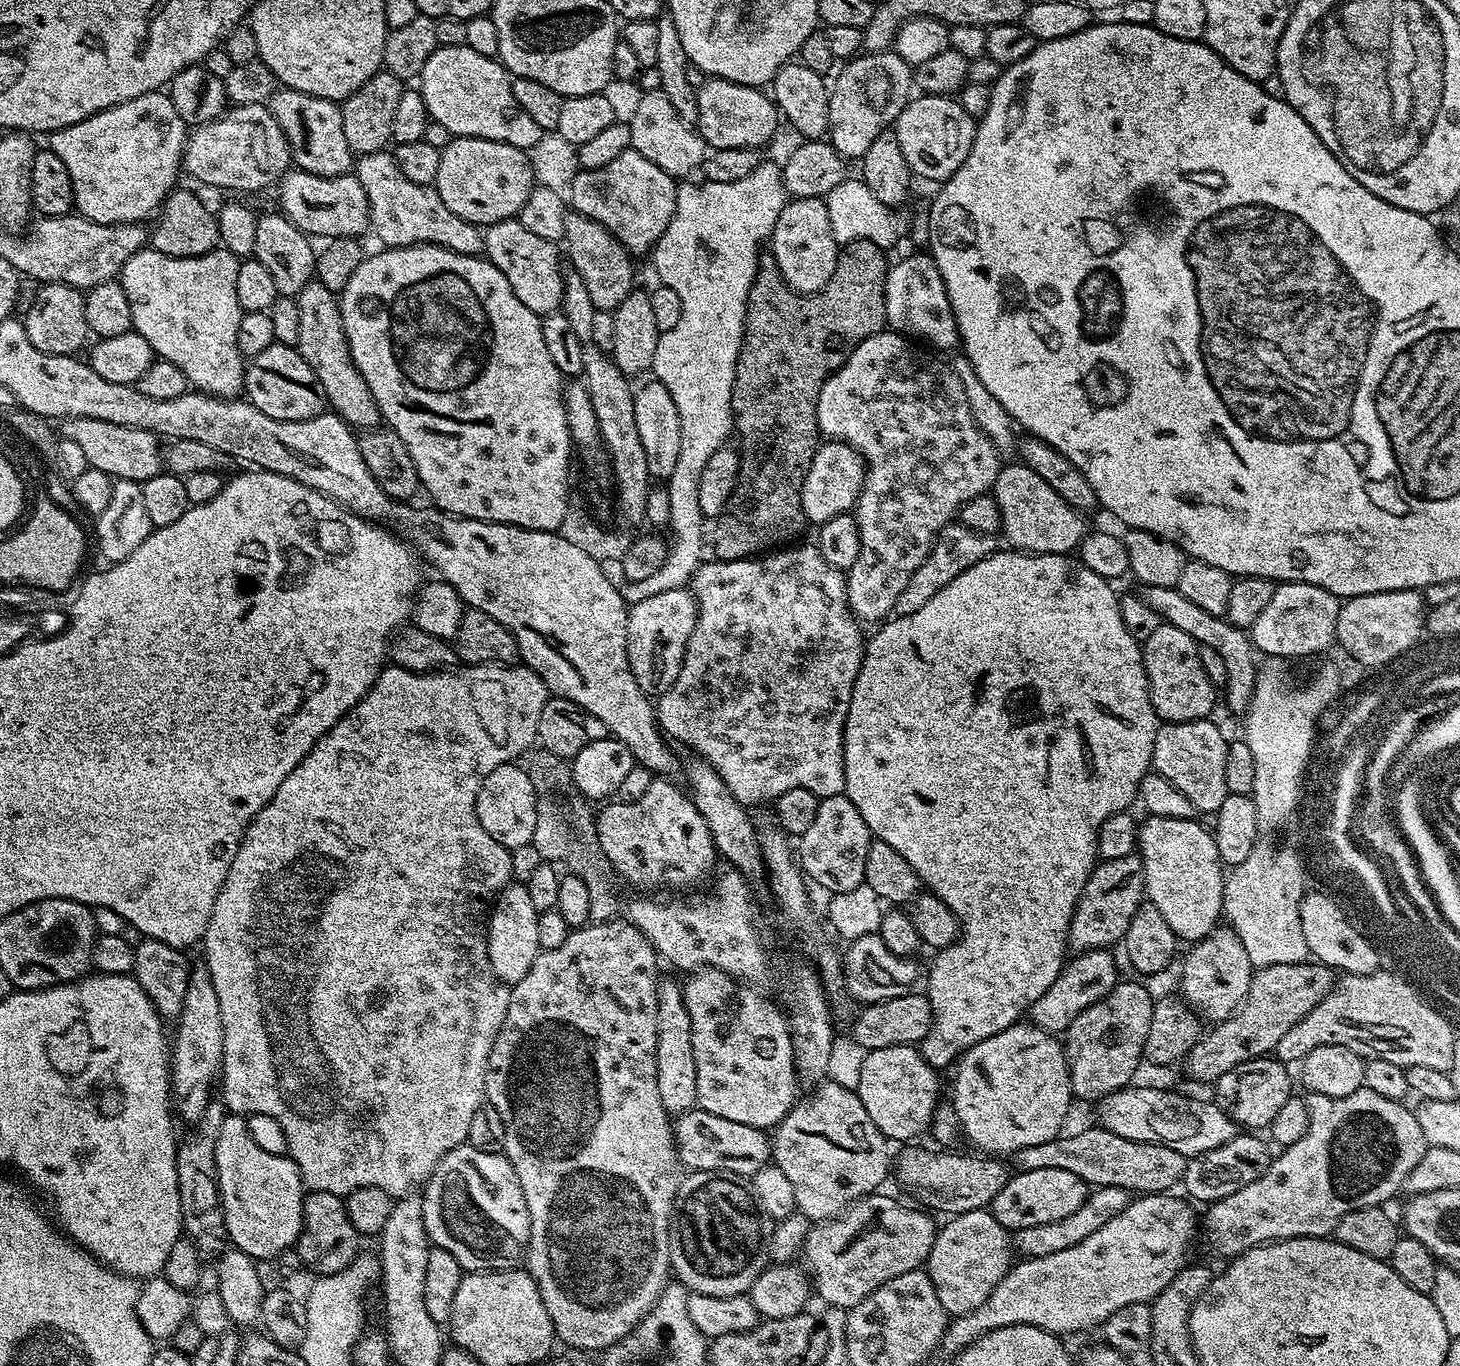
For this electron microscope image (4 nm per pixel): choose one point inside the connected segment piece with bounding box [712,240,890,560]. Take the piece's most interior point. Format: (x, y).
(793, 342)

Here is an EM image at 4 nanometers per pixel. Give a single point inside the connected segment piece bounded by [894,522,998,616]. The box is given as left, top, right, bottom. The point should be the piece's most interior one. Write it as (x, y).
(957, 548)

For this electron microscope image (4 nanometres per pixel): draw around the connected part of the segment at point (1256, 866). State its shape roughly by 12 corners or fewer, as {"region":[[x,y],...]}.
{"region":[[1257,843],[1224,877],[1223,919],[1256,970],[1302,964],[1304,868]]}

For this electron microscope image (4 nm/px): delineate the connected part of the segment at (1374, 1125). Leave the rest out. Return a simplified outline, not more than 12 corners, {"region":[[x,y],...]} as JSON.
{"region":[[1307,1097],[1306,1134],[1207,1205],[1208,1244],[1335,1233],[1430,1147],[1407,1103]]}

